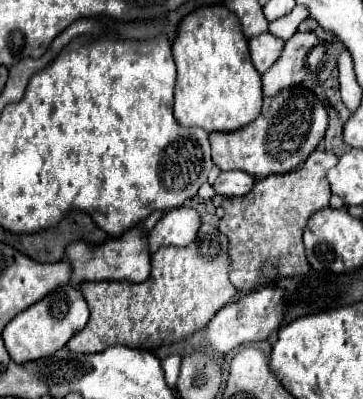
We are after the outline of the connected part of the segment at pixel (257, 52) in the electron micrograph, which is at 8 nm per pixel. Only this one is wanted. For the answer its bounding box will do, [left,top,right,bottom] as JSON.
[248,32,284,74]

